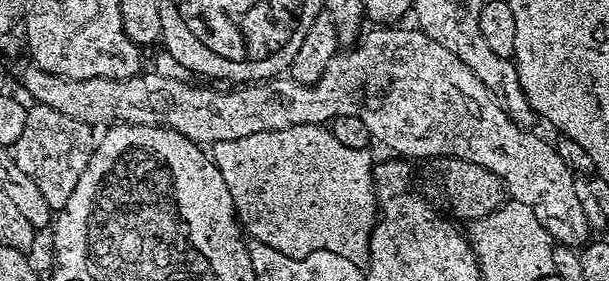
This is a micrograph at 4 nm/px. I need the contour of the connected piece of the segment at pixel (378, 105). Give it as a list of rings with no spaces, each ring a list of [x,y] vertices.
[[[402,28],[370,29],[365,31],[361,40],[353,48],[339,49],[334,59],[328,64],[328,68],[324,68],[324,76],[320,76],[320,80],[313,82],[311,86],[308,84],[300,84],[296,79],[289,76],[279,76],[277,78],[263,80],[257,84],[246,84],[241,88],[226,88],[230,89],[226,91],[209,90],[206,86],[193,86],[190,82],[181,82],[180,79],[169,78],[166,74],[146,74],[147,72],[139,73],[133,78],[72,80],[71,78],[61,78],[55,74],[44,72],[39,66],[33,64],[27,65],[27,70],[23,72],[22,86],[34,97],[33,101],[37,103],[37,105],[56,108],[56,112],[64,112],[64,116],[72,116],[72,120],[80,120],[92,128],[99,128],[98,126],[102,126],[101,128],[109,128],[115,124],[125,124],[127,126],[163,126],[164,129],[180,132],[180,136],[184,136],[188,140],[199,144],[227,142],[228,140],[254,136],[256,132],[272,132],[273,130],[283,130],[289,126],[320,126],[332,123],[336,117],[356,117],[368,128],[368,132],[371,133],[375,143],[378,144],[379,142],[380,145],[387,146],[390,150],[395,150],[395,152],[398,153],[395,155],[401,156],[403,159],[435,158],[434,160],[438,160],[441,158],[463,158],[472,164],[480,164],[480,168],[488,168],[488,172],[500,176],[500,180],[506,186],[507,195],[509,195],[513,201],[524,204],[528,208],[532,208],[532,212],[536,212],[536,220],[540,220],[540,224],[544,224],[544,228],[548,228],[548,232],[554,238],[557,245],[582,248],[591,241],[592,231],[588,218],[584,216],[583,205],[580,204],[579,197],[576,196],[576,188],[574,187],[576,176],[568,168],[568,164],[564,164],[564,160],[560,160],[557,145],[550,143],[549,146],[540,135],[533,134],[535,132],[533,129],[518,126],[514,123],[508,116],[508,112],[504,112],[502,105],[494,99],[492,92],[488,92],[488,88],[484,88],[484,84],[480,84],[480,80],[476,80],[476,72],[472,72],[472,68],[468,68],[468,64],[464,64],[458,57],[452,56],[452,52],[448,52],[448,48],[443,48],[441,44],[436,44],[436,40],[429,38],[422,30],[417,28],[411,28],[411,30],[398,30]]]

